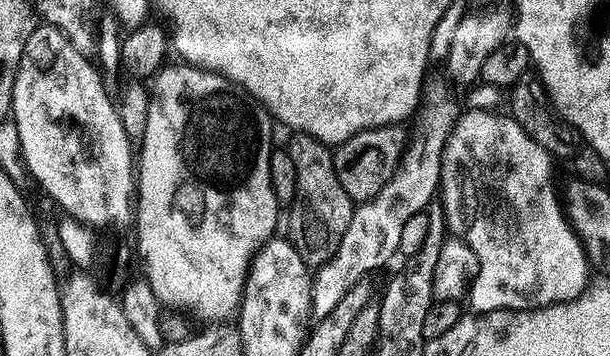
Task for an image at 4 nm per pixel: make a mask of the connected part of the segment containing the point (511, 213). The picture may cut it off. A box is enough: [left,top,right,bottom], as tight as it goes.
[439,110,590,313]

